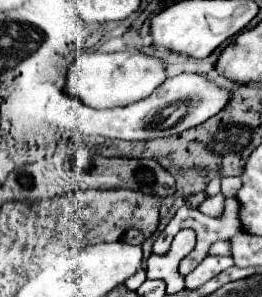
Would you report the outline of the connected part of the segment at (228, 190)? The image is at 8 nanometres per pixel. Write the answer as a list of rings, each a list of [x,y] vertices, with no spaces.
[[[225,177],[221,179],[221,195],[223,197],[235,197],[235,193],[239,191],[239,177]]]

